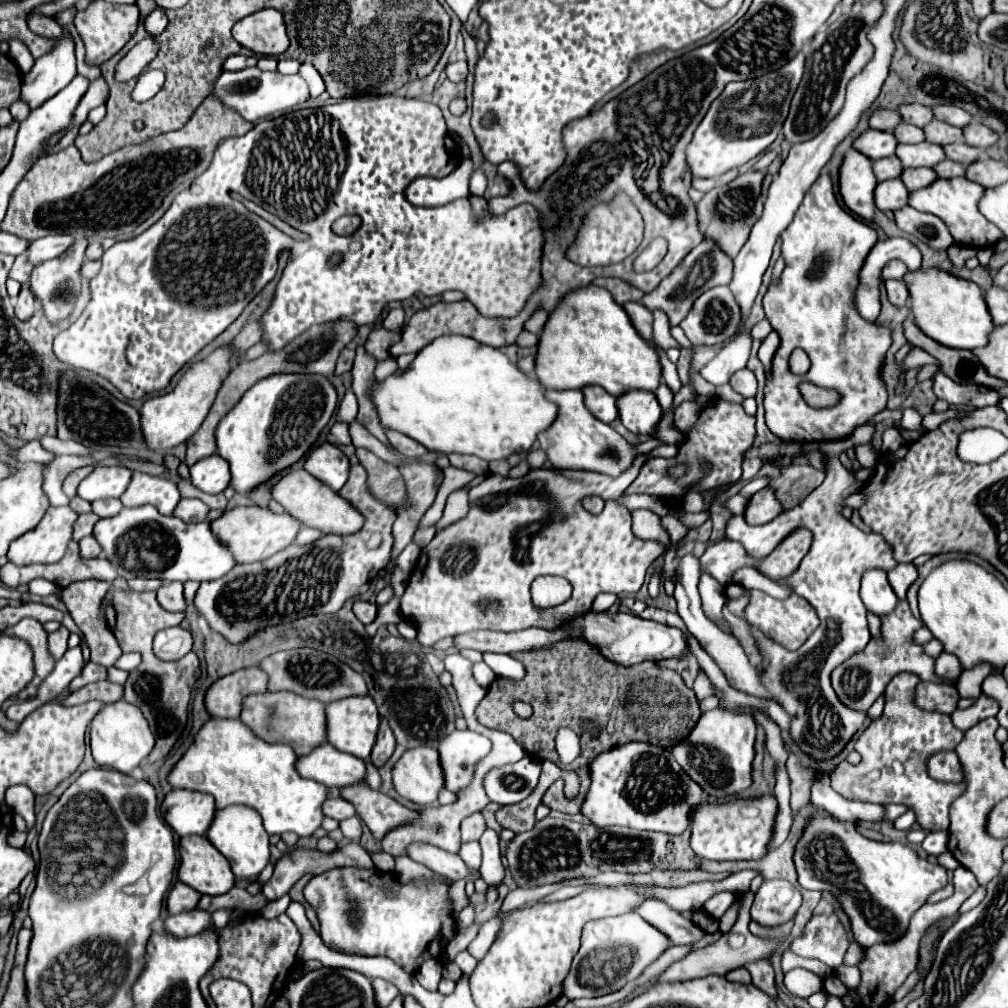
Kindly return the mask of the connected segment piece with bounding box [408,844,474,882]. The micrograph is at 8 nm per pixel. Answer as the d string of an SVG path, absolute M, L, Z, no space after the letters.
M414 844L412 848L408 848L408 856L416 862L426 864L428 868L432 868L434 872L438 872L440 876L444 876L450 882L464 880L474 872L470 866L464 864L464 860L458 854L444 852L430 844Z

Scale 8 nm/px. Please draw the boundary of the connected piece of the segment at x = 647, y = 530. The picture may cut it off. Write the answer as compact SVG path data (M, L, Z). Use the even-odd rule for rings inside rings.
M634 510L632 512L632 526L636 530L636 536L640 536L644 540L662 542L665 547L664 553L672 547L670 534L662 526L662 520L658 514L654 514L650 510Z

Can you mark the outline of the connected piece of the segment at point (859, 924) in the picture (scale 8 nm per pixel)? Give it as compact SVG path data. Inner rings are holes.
M814 810L802 840L796 846L794 862L798 870L798 882L802 888L828 890L842 902L842 908L850 916L850 922L852 922L854 940L860 942L864 948L870 948L874 944L890 944L890 942L896 942L900 934L904 936L914 912L926 904L930 894L934 894L936 890L948 884L946 868L940 864L930 864L928 860L920 858L910 846L898 844L898 842L884 844L884 842L868 840L862 834L858 834L852 822L836 820L830 814L824 814L820 810Z

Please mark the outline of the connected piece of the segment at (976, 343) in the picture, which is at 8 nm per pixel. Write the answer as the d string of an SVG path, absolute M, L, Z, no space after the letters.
M936 268L906 272L904 282L910 292L910 308L916 316L916 324L926 336L948 348L976 350L988 344L988 336L994 330L994 324L986 308L982 290L974 282L956 278Z

